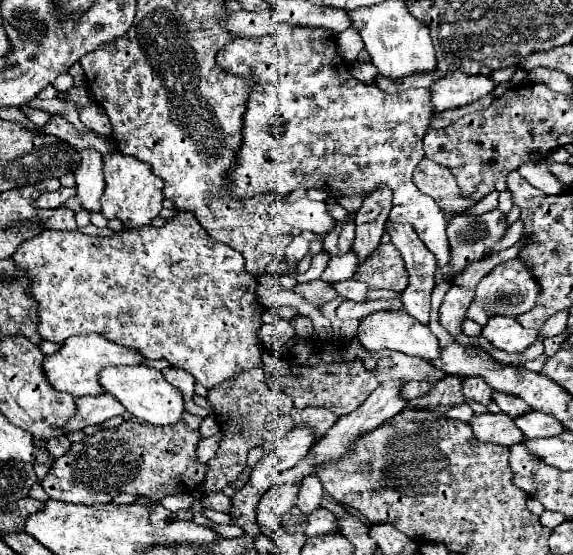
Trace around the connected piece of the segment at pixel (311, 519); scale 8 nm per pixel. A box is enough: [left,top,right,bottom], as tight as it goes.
[306,509,338,535]

